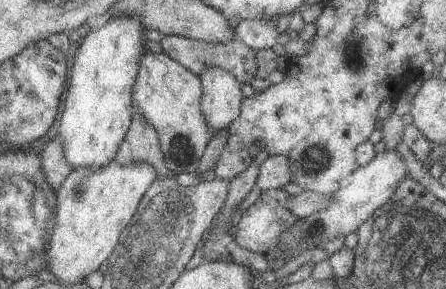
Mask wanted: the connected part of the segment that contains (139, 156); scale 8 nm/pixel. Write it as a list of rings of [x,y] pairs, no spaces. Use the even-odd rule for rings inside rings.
[[[138,109],[132,116],[130,127],[114,158],[120,165],[134,162],[150,163],[157,171],[158,178],[174,176],[166,167],[156,128]]]

